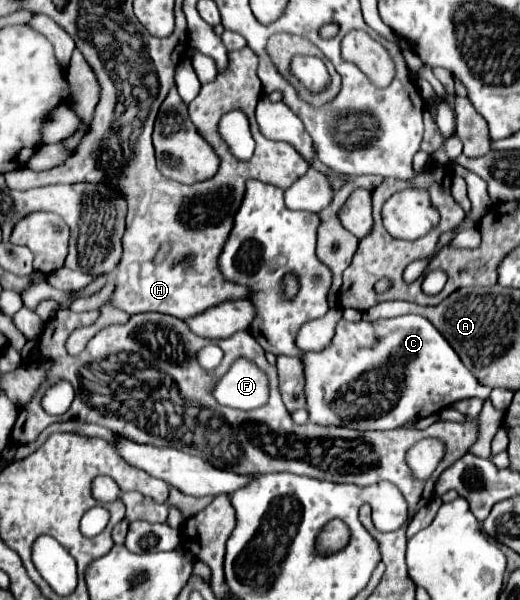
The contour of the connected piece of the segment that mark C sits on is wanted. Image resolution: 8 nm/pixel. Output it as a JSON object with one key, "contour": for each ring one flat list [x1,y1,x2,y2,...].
{"contour":[[405,314,397,318,385,318,375,322,347,322,337,324,335,338,323,352,307,352,305,364,305,396,309,422,315,424,335,424,355,430,389,430,399,428,407,422,437,414,445,406,465,400,465,398,489,398,491,390,481,386,477,378,465,368,457,352,439,334,431,322,417,314]]}

